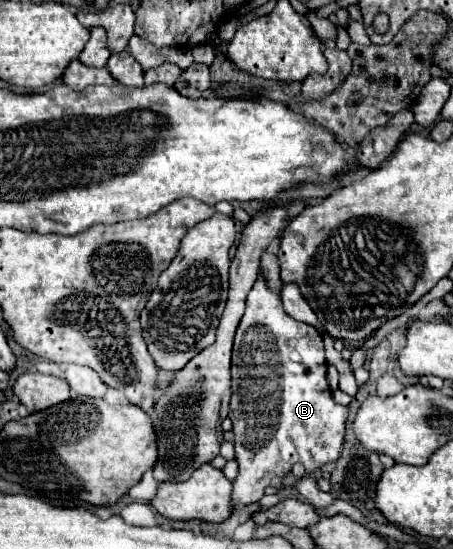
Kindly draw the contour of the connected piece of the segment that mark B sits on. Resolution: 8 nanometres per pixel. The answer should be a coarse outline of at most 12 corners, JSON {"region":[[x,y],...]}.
{"region":[[258,277],[232,351],[234,503],[338,459],[316,327]]}

